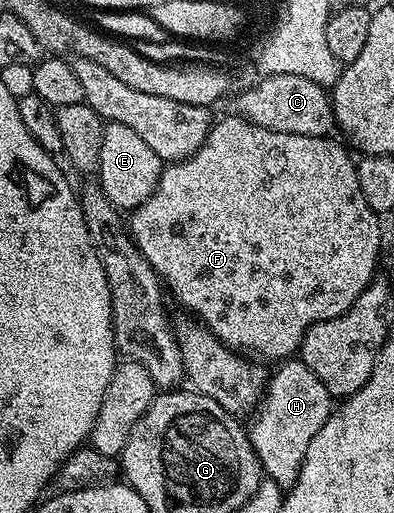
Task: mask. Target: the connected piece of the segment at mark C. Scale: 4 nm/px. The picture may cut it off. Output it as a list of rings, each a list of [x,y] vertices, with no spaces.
[[[266,75],[261,79],[263,81],[256,82],[235,99],[233,112],[237,116],[246,118],[253,125],[292,135],[325,137],[331,132],[329,129],[335,128],[330,93],[323,86],[300,75]]]

